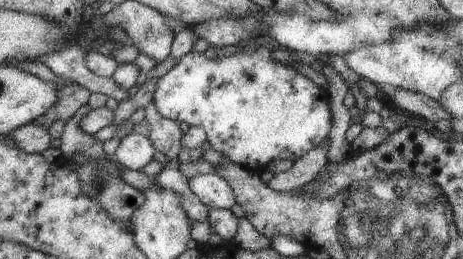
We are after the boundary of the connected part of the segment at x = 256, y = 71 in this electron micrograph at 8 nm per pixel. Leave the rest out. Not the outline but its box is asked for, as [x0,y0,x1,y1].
[152,51,332,172]

